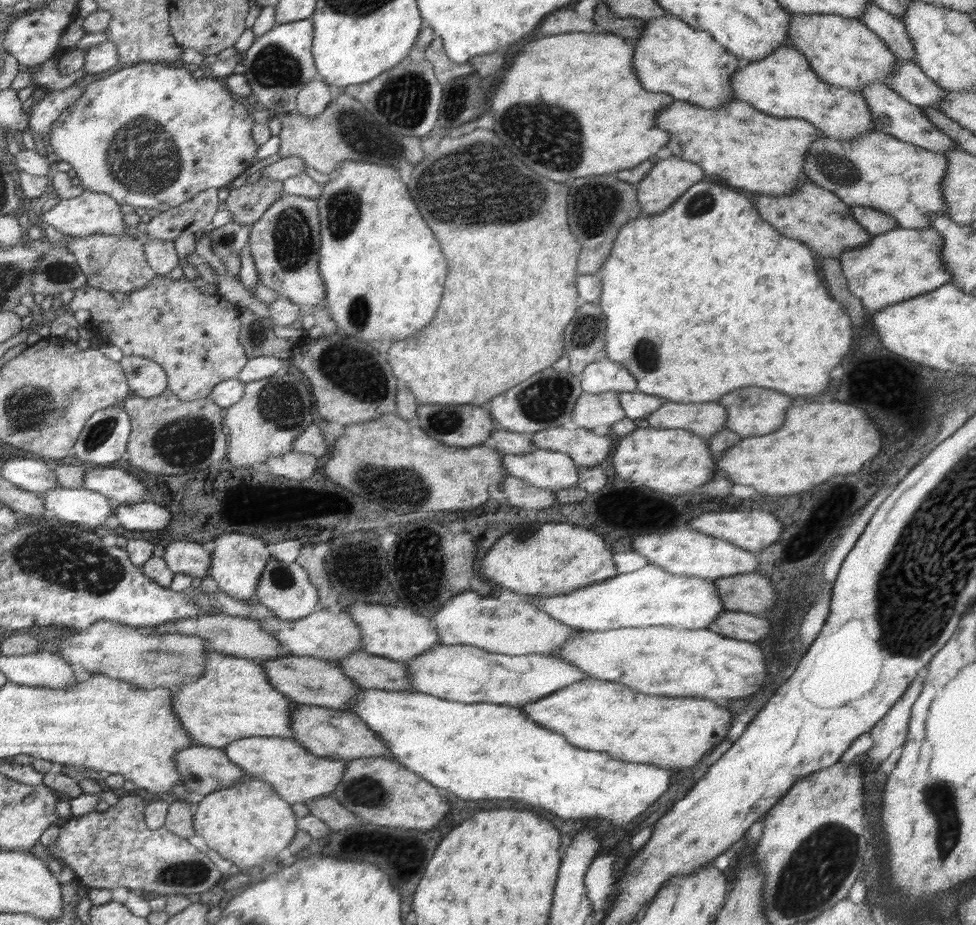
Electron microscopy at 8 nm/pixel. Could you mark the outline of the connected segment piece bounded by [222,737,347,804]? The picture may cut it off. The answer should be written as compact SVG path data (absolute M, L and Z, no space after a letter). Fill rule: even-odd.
M246 737L232 741L222 748L227 757L256 779L269 782L274 790L288 802L303 802L330 795L344 775L347 761L340 758L315 757L291 738Z

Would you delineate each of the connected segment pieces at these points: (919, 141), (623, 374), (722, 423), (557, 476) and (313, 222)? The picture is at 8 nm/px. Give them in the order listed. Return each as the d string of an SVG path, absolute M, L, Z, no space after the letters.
M873 82L857 92L867 102L874 131L880 131L898 138L900 141L909 142L910 144L942 154L945 154L950 149L958 149L957 144L950 137L940 132L928 120L928 117L921 111L921 107L904 100L904 98L886 84Z
M608 358L588 365L580 374L584 393L600 394L608 391L634 392L638 390L638 379L619 362Z
M664 400L663 405L645 419L652 428L689 430L707 440L720 429L726 429L727 409L717 401L681 403Z
M536 449L521 455L505 454L503 463L508 475L526 480L528 483L539 488L546 488L556 492L568 489L570 486L577 486L578 484L577 468L580 466L576 466L571 455L560 451Z
M284 195L252 227L248 251L257 268L259 282L303 307L312 307L327 296L320 278L321 234L317 199Z

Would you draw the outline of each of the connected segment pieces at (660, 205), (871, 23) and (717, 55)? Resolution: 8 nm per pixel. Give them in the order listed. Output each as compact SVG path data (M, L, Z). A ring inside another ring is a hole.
M669 156L666 160L660 158L637 183L640 206L647 214L663 213L705 176L703 168L696 163L686 162L677 156Z
M870 3L859 21L885 42L894 56L914 63L914 49L902 20Z
M674 15L646 20L646 30L635 45L635 68L644 90L672 95L675 100L715 109L735 98L730 76L743 65L740 58L728 51L708 31L698 31Z

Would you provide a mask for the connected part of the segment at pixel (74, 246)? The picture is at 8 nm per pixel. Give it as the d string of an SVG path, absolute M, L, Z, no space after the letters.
M94 233L85 237L71 237L65 247L78 259L80 270L87 275L88 286L110 293L113 291L129 293L150 285L161 276L156 274L144 258L142 242L136 240L136 235L111 235Z

